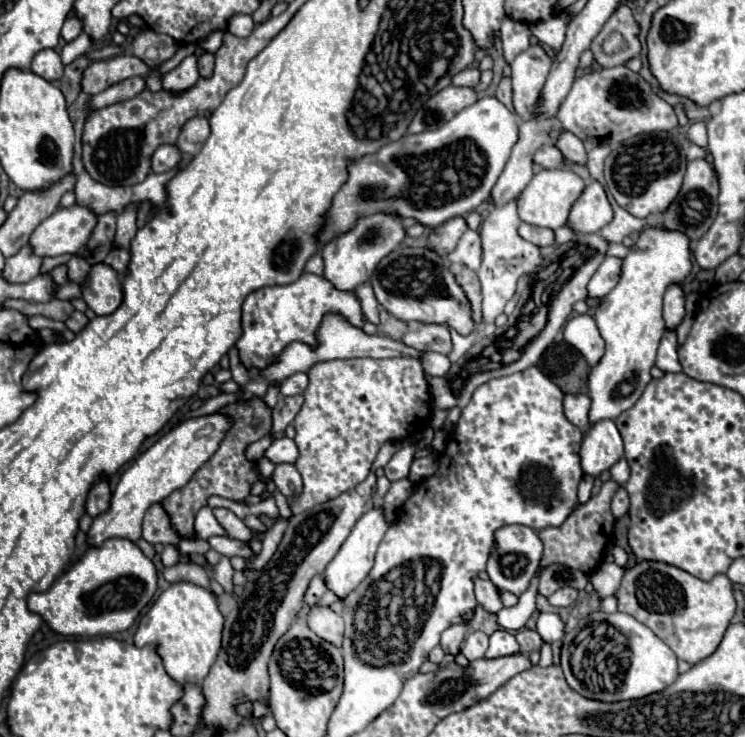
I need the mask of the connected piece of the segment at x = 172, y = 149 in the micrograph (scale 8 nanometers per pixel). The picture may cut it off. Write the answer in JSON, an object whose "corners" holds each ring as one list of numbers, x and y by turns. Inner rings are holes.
{"corners":[[161,146,151,158,153,172,167,172,175,168,179,160,181,160,181,152,177,150,177,146]]}

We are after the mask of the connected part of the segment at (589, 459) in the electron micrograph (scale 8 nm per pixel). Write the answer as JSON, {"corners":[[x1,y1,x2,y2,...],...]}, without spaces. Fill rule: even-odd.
{"corners":[[601,420,593,424,581,444,581,468,585,474,597,478,609,470,623,456,623,438,613,420]]}

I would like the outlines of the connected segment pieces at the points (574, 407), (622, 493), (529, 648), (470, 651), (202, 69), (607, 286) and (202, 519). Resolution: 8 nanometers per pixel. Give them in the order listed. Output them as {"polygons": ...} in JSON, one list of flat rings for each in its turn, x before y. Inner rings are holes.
{"polygons":[[[565,394,563,398,563,412,571,424,575,424,579,430,585,430,589,426,589,396,587,394]],[[625,488,617,490,617,494,613,496,613,502,611,502,611,508,613,508,615,518,621,518,629,512,629,494]],[[523,628,515,634,519,646,523,652,533,652,533,650,539,650,541,648,541,636,535,632,535,630,529,630,529,628]],[[471,632,471,634,467,634,467,638,461,646,461,652,471,662,477,658,483,658,487,646,489,646,489,636,485,632]],[[209,52,199,58,199,76,201,76,201,78,213,74,213,62,215,62,215,56,209,54]],[[607,256,605,262,597,268,593,278,589,280,589,296,603,298,609,290,617,286,619,276,621,276,621,258]],[[203,506,197,516,195,516,195,526,193,526,193,534,195,538,207,540,209,536,225,536,225,530,219,526,219,522,215,520,213,512,209,506]]]}

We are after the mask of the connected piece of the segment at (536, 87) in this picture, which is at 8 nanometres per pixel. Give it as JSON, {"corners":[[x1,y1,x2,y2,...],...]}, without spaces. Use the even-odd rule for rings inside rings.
{"corners":[[539,42,531,44,521,52,511,64,511,82,513,82,513,106,521,120,533,116,533,106,539,100,545,78,551,70,551,56,543,50]]}

